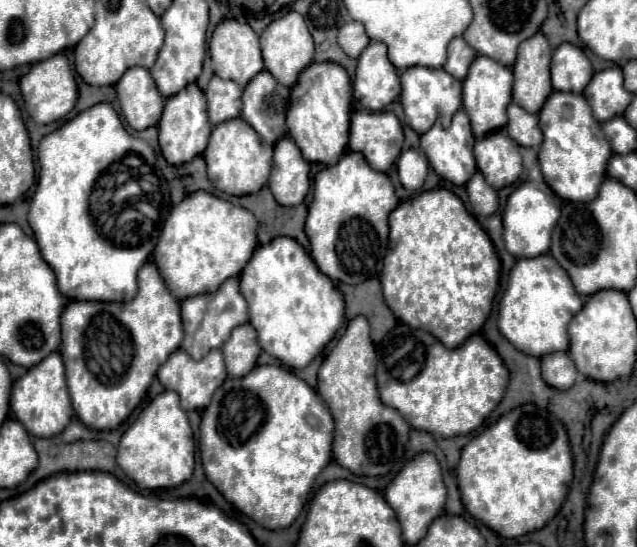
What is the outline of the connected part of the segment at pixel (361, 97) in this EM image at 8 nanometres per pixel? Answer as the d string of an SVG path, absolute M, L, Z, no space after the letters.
M370 42L360 54L354 80L354 98L368 110L382 110L400 96L400 78L388 60L382 42Z

